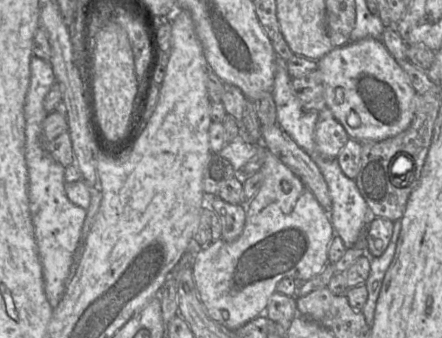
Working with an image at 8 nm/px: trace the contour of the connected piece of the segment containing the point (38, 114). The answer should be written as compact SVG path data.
M35 55L30 59L30 82L24 101L25 148L28 172L28 200L37 251L42 267L44 292L52 308L60 302L68 281L75 271L80 250L80 235L86 209L72 203L65 194L65 167L58 163L40 144L42 122L47 116L43 100L56 82L49 61Z

